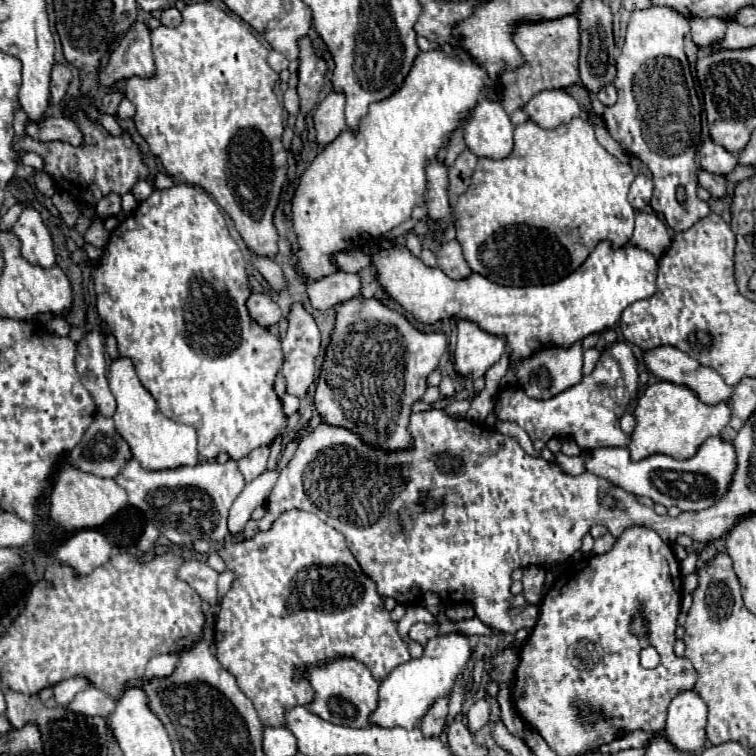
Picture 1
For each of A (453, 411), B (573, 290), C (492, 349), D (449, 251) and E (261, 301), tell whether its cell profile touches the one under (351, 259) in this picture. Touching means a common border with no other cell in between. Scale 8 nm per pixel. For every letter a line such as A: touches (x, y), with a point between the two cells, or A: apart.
A: apart
B: touches (360, 249)
C: apart
D: apart
E: apart

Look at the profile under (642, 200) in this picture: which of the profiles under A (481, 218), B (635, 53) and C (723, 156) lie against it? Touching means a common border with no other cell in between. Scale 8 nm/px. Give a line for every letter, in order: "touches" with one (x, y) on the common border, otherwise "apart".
A: touches (628, 192)
B: touches (652, 192)
C: apart

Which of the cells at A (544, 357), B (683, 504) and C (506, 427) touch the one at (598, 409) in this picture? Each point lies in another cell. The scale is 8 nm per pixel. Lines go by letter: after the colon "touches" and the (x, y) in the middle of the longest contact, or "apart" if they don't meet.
A: touches (552, 396)
B: touches (605, 446)
C: touches (518, 425)

